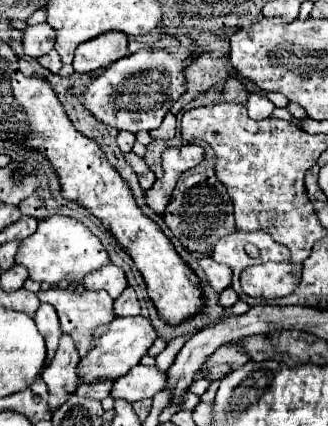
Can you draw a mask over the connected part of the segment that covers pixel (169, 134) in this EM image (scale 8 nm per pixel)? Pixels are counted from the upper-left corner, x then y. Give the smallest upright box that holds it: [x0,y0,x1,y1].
[149,113,177,139]

